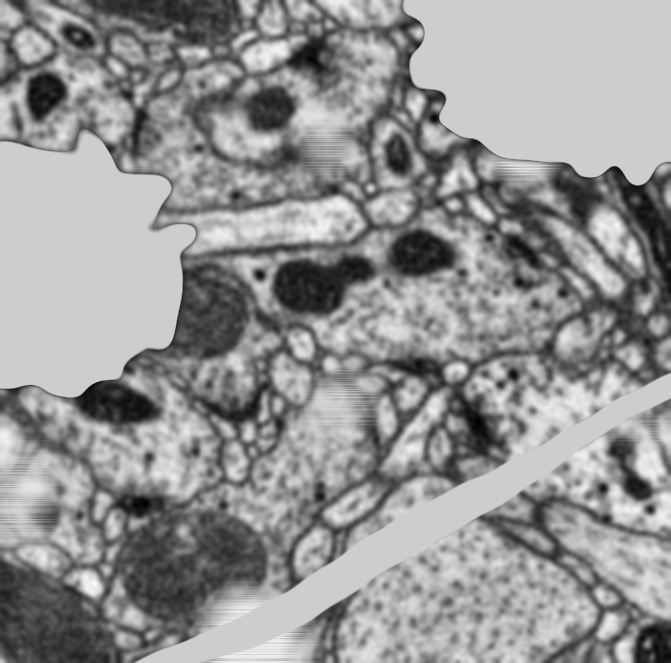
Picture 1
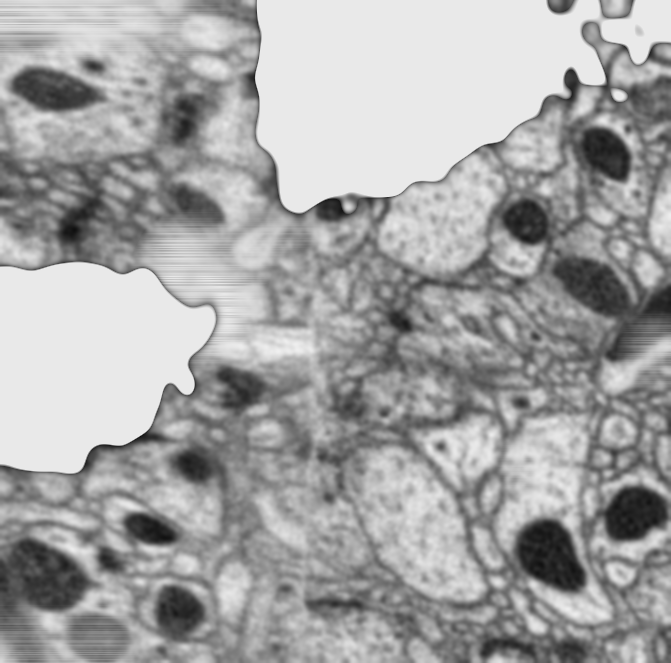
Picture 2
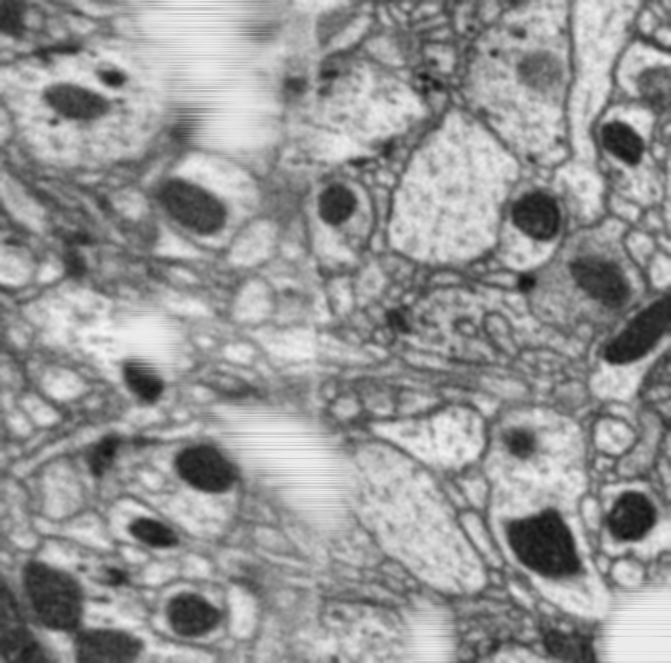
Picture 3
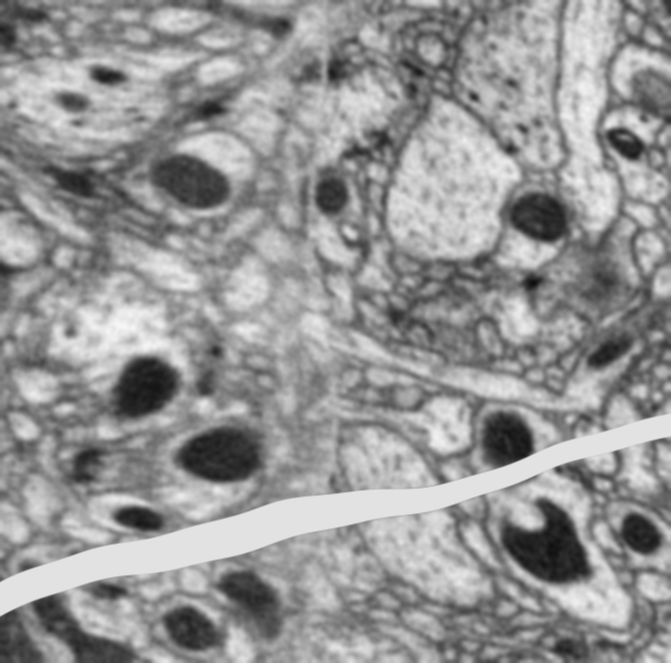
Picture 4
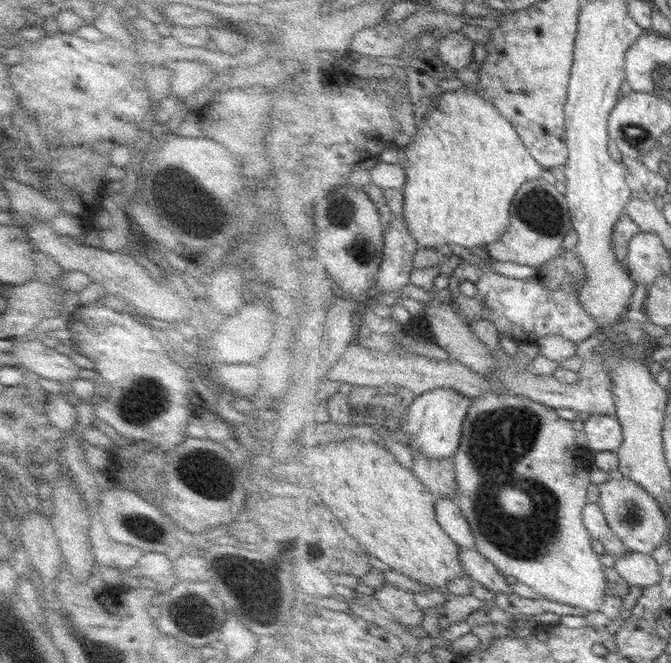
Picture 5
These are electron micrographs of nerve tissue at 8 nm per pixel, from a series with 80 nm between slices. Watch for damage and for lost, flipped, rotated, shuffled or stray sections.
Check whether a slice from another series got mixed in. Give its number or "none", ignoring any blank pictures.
1

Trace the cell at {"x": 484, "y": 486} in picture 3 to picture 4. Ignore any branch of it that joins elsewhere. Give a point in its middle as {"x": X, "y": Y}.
{"x": 456, "y": 472}

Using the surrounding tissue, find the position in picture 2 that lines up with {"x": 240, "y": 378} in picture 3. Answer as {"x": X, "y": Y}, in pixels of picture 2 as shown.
{"x": 232, "y": 378}

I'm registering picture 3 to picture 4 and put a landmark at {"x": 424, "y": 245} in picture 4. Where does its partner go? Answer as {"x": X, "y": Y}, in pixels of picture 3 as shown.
{"x": 425, "y": 240}

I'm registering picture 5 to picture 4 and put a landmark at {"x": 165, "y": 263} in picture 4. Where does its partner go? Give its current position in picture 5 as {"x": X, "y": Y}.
{"x": 166, "y": 294}

